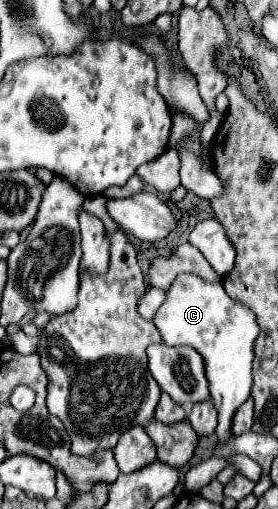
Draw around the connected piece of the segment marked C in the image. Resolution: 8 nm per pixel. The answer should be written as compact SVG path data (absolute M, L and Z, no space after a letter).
M181 275L167 289L167 299L155 315L155 325L159 327L167 345L191 345L203 355L211 385L211 399L219 413L215 435L219 437L219 443L233 439L233 415L237 407L249 397L251 389L253 341L257 337L253 313L245 309L245 305L231 301L221 283L207 283L197 275Z

